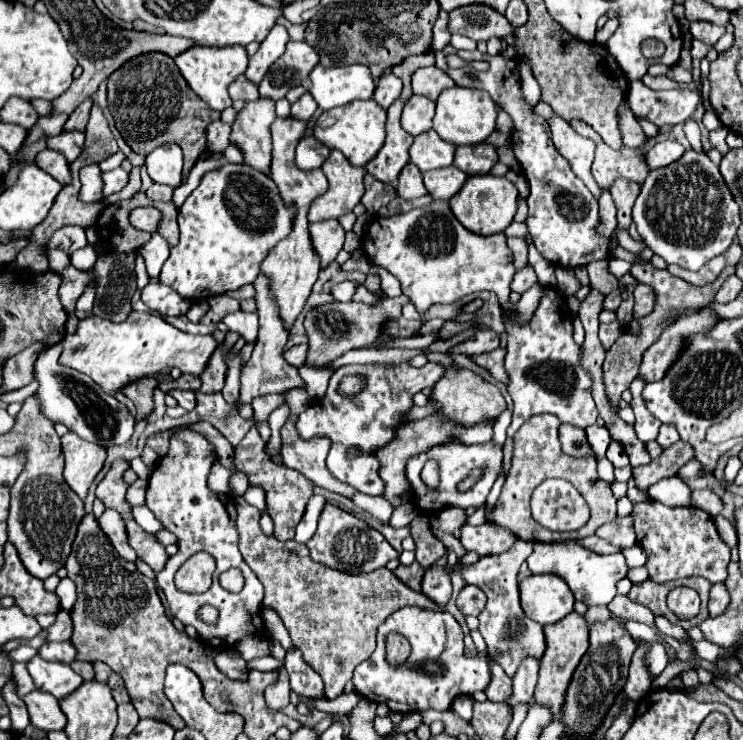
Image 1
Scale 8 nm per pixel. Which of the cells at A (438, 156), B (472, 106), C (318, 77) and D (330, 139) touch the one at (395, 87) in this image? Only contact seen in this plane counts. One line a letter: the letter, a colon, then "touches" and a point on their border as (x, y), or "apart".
A: apart
B: apart
C: touches (374, 89)
D: touches (378, 103)

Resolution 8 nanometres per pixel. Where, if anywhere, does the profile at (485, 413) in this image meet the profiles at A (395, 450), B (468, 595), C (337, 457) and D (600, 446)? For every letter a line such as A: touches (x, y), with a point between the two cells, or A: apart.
A: touches (462, 423)
B: apart
C: touches (440, 366)
D: apart

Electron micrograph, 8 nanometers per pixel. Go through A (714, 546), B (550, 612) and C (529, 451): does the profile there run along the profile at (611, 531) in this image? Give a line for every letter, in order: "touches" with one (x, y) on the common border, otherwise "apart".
A: touches (634, 528)
B: apart
C: touches (603, 524)

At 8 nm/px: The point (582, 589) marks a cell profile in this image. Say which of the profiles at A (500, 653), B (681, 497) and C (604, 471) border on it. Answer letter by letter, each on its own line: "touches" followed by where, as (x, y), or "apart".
A: touches (531, 552)
B: apart
C: apart

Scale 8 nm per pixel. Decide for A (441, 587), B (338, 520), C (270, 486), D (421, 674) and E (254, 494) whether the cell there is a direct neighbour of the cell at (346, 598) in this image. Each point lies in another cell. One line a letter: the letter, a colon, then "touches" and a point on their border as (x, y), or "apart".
A: touches (431, 599)
B: touches (336, 569)
C: touches (282, 540)
D: touches (383, 621)
E: touches (251, 505)

